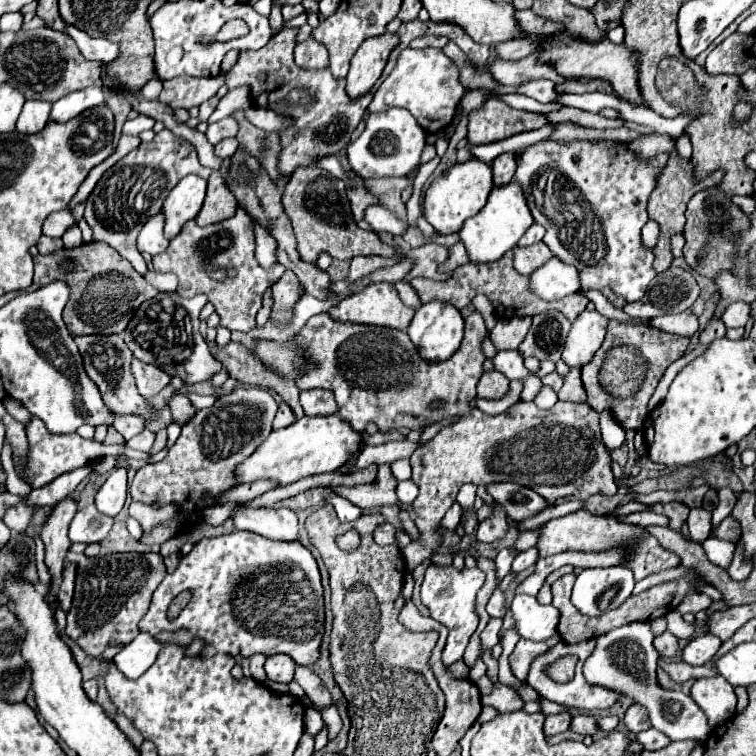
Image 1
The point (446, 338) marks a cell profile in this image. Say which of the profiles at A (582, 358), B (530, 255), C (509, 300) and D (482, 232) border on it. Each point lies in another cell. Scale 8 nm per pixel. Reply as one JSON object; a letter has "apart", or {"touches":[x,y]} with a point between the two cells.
{"A":"apart","B":"apart","C":{"touches":[443,302]},"D":"apart"}

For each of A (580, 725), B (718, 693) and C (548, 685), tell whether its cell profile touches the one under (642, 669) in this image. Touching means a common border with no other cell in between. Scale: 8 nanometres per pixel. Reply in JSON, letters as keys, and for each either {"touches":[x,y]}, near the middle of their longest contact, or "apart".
{"A":"apart","B":{"touches":[700,709]},"C":{"touches":[594,684]}}

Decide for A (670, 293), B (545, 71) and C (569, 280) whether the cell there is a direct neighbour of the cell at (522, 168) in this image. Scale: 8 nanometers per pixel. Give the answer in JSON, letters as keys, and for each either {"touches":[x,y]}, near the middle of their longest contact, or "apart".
{"A":{"touches":[644,292]},"B":"apart","C":{"touches":[570,265]}}

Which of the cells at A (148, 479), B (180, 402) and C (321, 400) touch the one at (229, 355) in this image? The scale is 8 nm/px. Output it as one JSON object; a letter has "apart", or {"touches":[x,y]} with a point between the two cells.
{"A":{"touches":[254,385]},"B":"apart","C":{"touches":[300,404]}}

